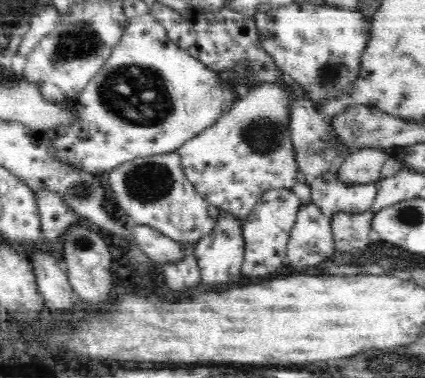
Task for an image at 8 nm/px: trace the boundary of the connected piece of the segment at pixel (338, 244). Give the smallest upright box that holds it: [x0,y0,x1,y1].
[331,210,374,252]

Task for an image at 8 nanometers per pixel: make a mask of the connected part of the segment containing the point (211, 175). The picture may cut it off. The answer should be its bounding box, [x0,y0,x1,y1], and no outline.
[178,79,309,221]

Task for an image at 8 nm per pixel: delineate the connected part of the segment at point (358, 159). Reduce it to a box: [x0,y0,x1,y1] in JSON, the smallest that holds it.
[338,147,388,186]

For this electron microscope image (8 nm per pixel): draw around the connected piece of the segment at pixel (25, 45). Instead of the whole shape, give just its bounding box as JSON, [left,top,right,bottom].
[19,5,62,57]

